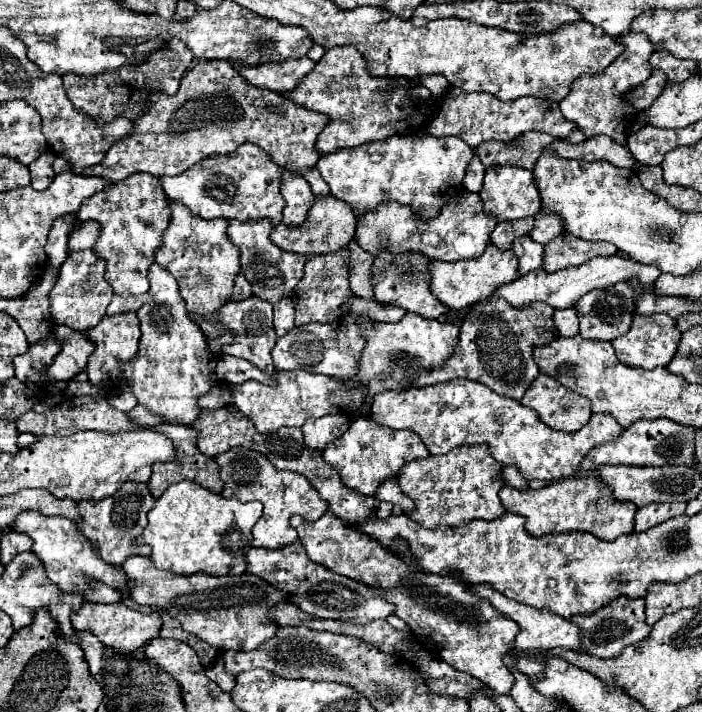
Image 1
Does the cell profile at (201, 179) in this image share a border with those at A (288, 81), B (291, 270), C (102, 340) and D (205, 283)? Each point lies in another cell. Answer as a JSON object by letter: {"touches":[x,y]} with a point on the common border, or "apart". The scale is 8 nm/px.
{"A":"apart","B":{"touches":[253,219]},"C":"apart","D":{"touches":[195,213]}}

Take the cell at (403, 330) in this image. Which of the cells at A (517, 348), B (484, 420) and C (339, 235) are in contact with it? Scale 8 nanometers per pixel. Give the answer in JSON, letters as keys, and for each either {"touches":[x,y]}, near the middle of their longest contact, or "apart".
{"A":{"touches":[450,354]},"B":{"touches":[390,389]},"C":"apart"}

